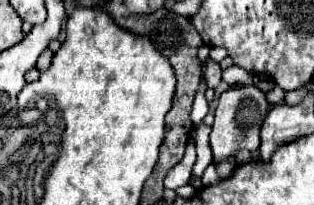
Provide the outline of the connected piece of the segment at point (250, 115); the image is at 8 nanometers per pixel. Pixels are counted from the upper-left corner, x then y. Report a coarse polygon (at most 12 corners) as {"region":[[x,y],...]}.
{"region":[[255,85],[221,93],[215,161],[259,149],[269,103]]}

